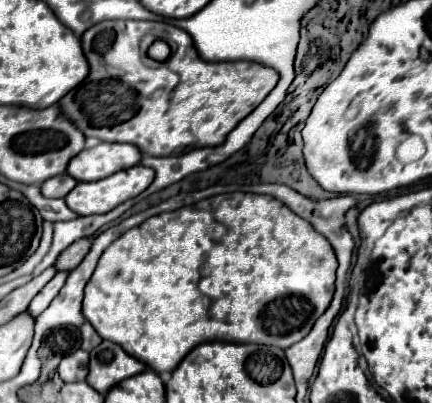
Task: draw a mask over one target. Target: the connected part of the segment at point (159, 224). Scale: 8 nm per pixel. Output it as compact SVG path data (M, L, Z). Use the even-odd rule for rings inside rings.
M225 193L215 195L209 199L203 199L199 203L193 203L189 207L181 207L169 213L159 213L147 221L143 221L139 227L133 227L125 231L119 239L115 239L101 255L95 273L85 285L85 299L83 299L83 315L93 325L93 329L107 341L115 341L121 345L131 357L143 361L145 365L153 367L155 371L173 371L179 361L199 343L205 341L231 341L231 343L261 343L261 345L275 345L281 349L291 347L293 343L301 341L317 321L317 317L329 307L333 291L335 291L335 269L337 269L337 257L329 245L329 241L311 229L311 223L303 221L299 215L295 215L287 205L273 199L271 195L253 195L253 193Z

